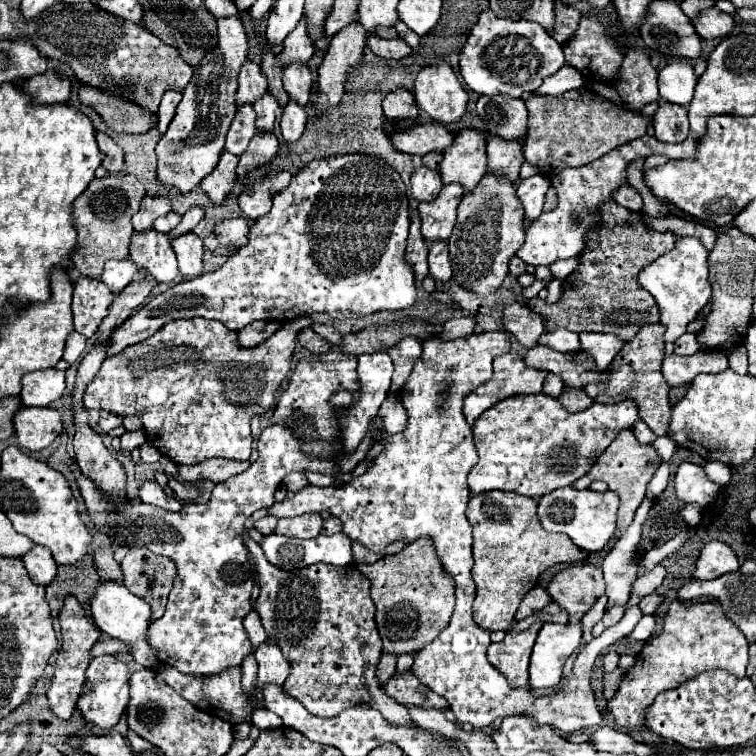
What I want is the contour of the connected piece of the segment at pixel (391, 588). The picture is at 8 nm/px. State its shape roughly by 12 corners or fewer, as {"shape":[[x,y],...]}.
{"shape":[[433,539],[357,567],[383,653],[415,653],[449,623],[455,583]]}

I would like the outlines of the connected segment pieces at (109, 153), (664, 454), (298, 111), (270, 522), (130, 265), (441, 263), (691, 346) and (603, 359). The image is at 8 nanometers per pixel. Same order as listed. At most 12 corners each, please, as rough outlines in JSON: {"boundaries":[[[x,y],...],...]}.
{"boundaries":[[[103,131],[97,143],[105,153],[101,165],[119,173],[125,165],[123,149]],[[657,437],[653,447],[663,461],[669,461],[677,443],[667,437]],[[293,99],[283,107],[283,149],[295,143],[307,123],[307,113]],[[271,515],[255,521],[261,535],[275,531],[277,519]],[[109,259],[101,281],[121,293],[135,277],[129,259]],[[431,243],[429,275],[435,281],[451,279],[449,249]],[[685,333],[675,341],[677,355],[699,351],[697,337]],[[579,333],[581,349],[605,371],[623,341],[611,333]]]}

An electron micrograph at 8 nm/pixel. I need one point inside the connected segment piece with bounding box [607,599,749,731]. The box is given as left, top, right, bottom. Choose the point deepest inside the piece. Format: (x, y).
(696, 637)

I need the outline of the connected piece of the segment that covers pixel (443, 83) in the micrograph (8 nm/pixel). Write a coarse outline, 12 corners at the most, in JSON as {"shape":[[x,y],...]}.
{"shape":[[447,61],[423,67],[413,93],[437,123],[457,121],[467,91]]}

